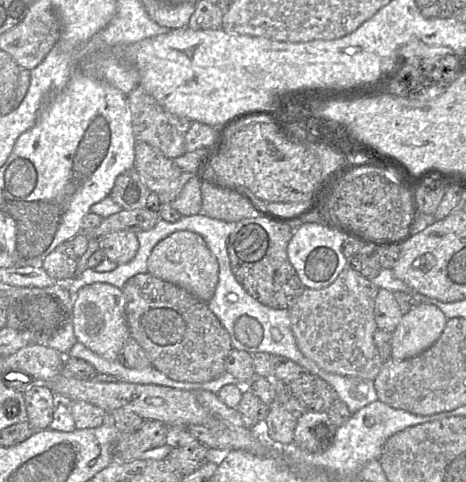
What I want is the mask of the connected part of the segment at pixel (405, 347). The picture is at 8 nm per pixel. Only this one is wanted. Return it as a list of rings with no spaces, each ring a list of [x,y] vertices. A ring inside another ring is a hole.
[[[419,304],[404,314],[391,334],[394,360],[413,358],[429,349],[441,336],[447,318],[432,304]]]

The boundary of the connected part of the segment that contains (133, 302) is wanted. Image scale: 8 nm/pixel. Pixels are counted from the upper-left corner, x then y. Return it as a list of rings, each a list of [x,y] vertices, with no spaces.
[[[148,272],[129,279],[121,290],[126,299],[125,314],[130,337],[146,352],[152,367],[172,380],[191,383],[209,382],[226,372],[226,359],[233,349],[231,338],[206,302]]]

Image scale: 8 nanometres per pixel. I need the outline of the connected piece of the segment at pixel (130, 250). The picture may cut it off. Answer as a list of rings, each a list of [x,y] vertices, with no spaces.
[[[131,231],[112,232],[99,240],[105,256],[118,265],[130,262],[139,249],[137,235]]]

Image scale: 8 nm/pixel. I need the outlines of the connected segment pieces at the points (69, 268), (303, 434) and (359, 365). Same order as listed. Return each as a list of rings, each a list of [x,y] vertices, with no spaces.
[[[70,240],[49,253],[44,259],[42,268],[56,282],[69,282],[75,277],[78,260]]]
[[[306,412],[297,419],[294,443],[309,452],[322,453],[332,446],[336,428],[326,412]]]
[[[347,266],[329,286],[305,288],[288,309],[291,329],[302,354],[326,372],[374,381],[384,362],[373,340],[378,329],[374,305],[379,289]]]

